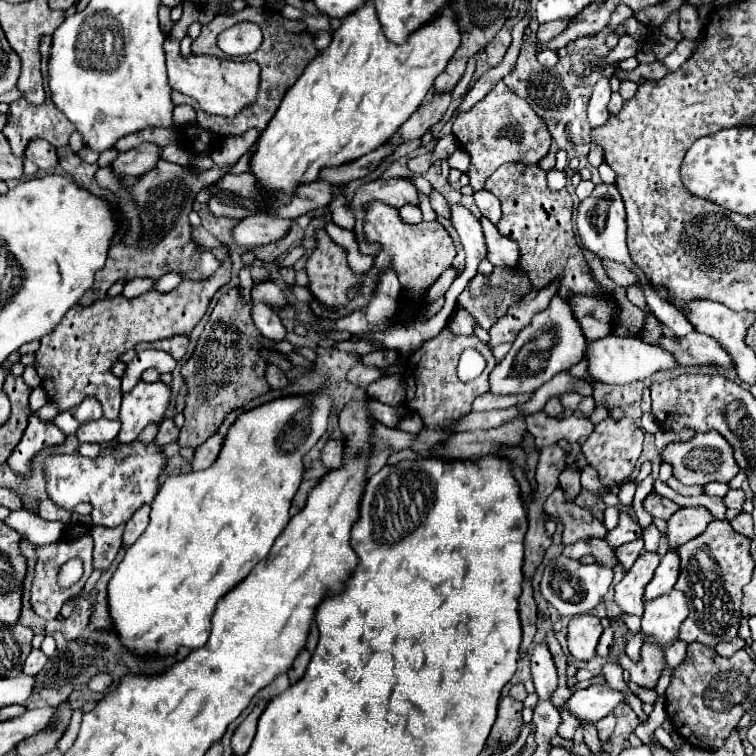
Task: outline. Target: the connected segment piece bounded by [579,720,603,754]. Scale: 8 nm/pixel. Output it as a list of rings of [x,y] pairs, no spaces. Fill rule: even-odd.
[[[579,720],[581,722],[581,728],[583,728],[583,736],[585,736],[585,744],[587,748],[593,752],[593,754],[599,754],[603,750],[599,738],[597,738],[597,730],[595,730],[595,722],[585,722],[585,720]]]

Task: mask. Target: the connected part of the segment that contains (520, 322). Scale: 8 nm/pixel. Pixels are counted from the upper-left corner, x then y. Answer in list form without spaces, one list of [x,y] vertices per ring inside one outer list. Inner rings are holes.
[[[555,278],[545,288],[531,290],[517,304],[513,304],[507,310],[507,314],[491,326],[491,330],[489,330],[489,336],[491,336],[489,348],[497,346],[497,344],[503,344],[503,342],[513,342],[513,338],[517,338],[517,332],[521,328],[525,328],[537,312],[541,312],[549,306],[549,300],[557,292],[559,284],[561,284],[561,278]]]

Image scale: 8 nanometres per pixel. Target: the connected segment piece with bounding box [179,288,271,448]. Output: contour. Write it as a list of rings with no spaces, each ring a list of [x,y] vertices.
[[[231,288],[223,294],[211,310],[191,358],[181,368],[187,394],[183,410],[185,424],[179,434],[179,446],[201,446],[217,432],[231,410],[247,406],[253,398],[271,390],[265,380],[267,362],[259,354],[265,346],[259,342],[261,332],[251,320],[251,306],[251,302],[241,298],[239,288]]]

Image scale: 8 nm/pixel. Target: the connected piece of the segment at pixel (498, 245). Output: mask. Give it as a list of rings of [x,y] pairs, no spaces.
[[[481,218],[481,226],[483,226],[487,248],[489,248],[487,260],[497,268],[507,268],[507,270],[521,268],[519,266],[519,246],[517,246],[517,242],[501,236],[499,230],[495,228],[495,224],[491,224],[487,218]]]

